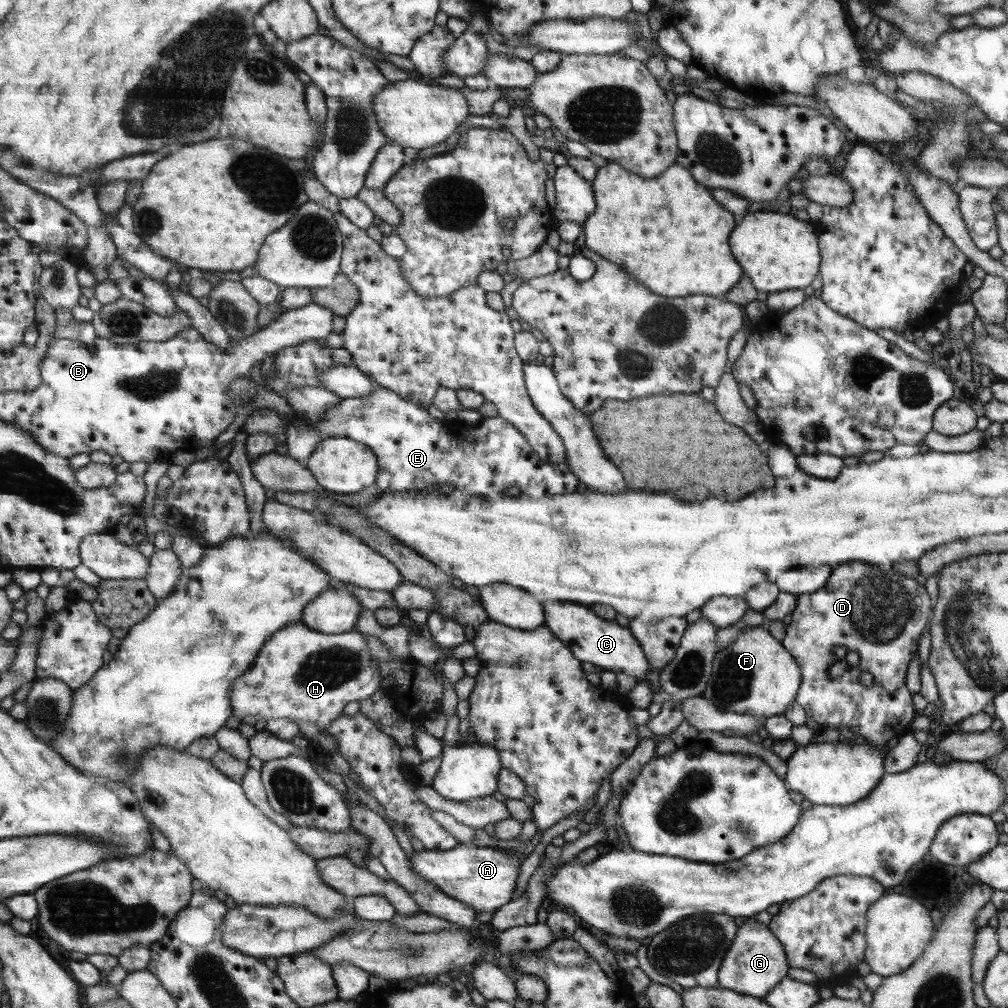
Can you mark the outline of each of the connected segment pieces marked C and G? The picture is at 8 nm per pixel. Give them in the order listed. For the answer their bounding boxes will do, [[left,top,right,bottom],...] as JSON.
[[543,600,652,681],[718,917,790,999]]

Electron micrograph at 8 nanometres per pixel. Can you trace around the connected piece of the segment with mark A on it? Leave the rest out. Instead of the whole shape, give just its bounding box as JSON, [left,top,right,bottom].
[408,845,520,915]

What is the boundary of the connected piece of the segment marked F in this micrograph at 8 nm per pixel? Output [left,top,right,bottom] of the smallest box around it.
[701,626,802,718]

